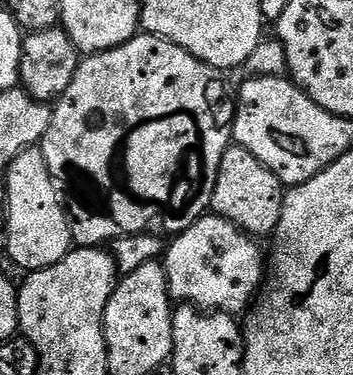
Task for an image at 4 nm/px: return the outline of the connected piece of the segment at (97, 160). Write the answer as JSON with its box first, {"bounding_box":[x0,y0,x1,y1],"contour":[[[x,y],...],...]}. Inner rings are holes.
{"bounding_box":[39,35,235,247],"contour":[[[152,35],[132,37],[130,41],[119,47],[86,56],[78,64],[75,79],[71,79],[71,87],[67,87],[67,91],[63,91],[61,98],[52,106],[51,127],[47,127],[39,146],[53,180],[57,182],[63,194],[63,201],[72,221],[73,239],[78,246],[101,247],[111,243],[116,237],[132,237],[138,233],[144,233],[150,228],[149,224],[152,221],[154,230],[162,229],[157,231],[162,234],[176,235],[187,231],[187,227],[191,227],[210,212],[215,183],[219,175],[219,163],[223,163],[223,155],[229,149],[233,135],[235,93],[232,88],[229,90],[225,77],[226,74],[222,70],[208,65],[205,61],[200,61],[183,47]]]}

